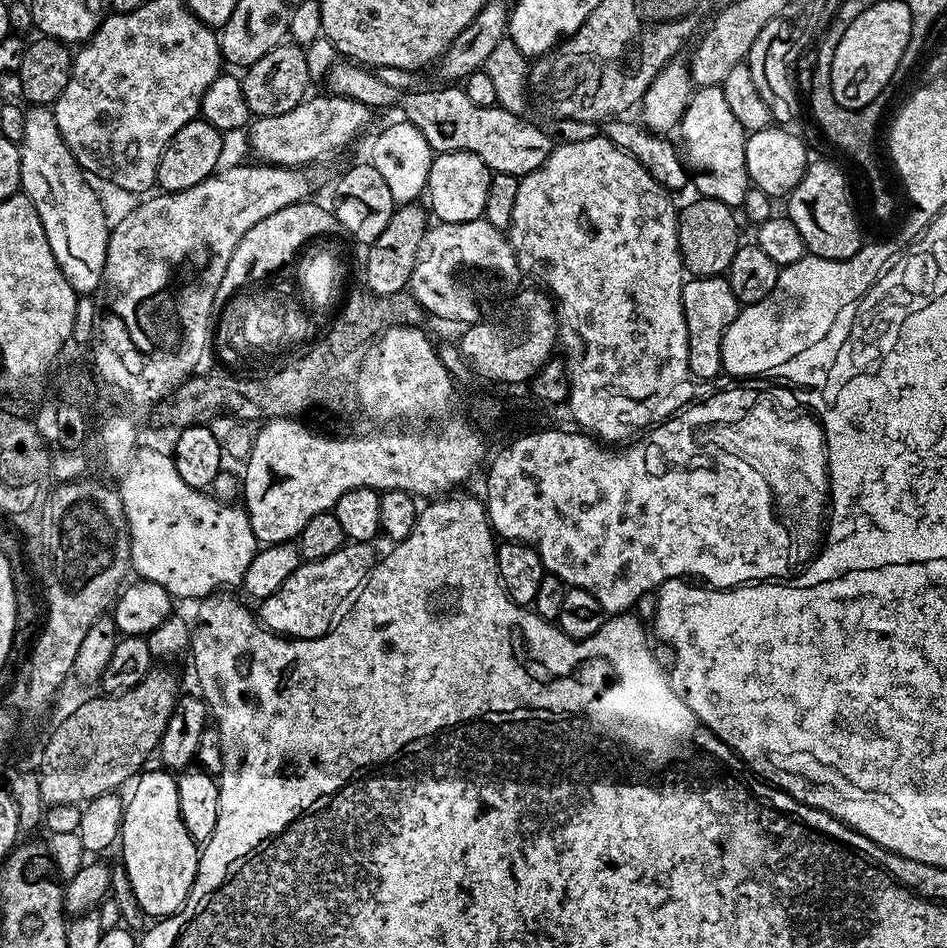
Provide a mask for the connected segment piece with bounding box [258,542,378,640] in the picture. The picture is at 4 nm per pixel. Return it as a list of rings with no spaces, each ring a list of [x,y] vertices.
[[[345,542],[334,554],[326,554],[326,558],[304,560],[274,594],[259,601],[260,623],[277,636],[294,640],[316,640],[332,631],[376,565],[378,552],[372,547],[371,543]]]

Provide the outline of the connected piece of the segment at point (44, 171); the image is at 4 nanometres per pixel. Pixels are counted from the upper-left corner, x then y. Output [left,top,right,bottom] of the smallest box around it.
[19,107,110,294]

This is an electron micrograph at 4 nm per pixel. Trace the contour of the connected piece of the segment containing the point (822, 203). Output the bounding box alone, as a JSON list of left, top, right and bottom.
[786,159,860,260]

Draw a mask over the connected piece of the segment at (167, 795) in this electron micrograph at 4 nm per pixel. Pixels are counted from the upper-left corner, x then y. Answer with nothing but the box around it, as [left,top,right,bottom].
[118,770,200,918]

